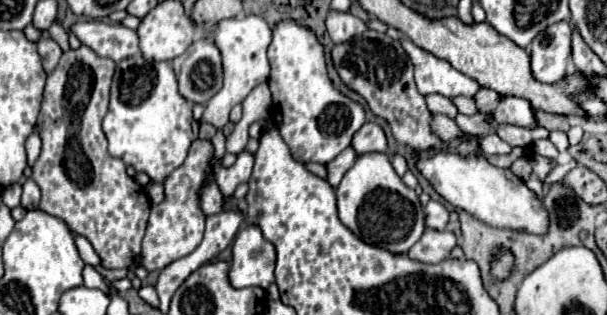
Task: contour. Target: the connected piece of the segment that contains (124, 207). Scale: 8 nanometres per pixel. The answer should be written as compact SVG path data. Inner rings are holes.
M81 45L77 51L61 55L59 65L47 75L37 129L43 141L41 155L33 165L33 181L41 189L39 209L61 217L73 233L89 239L103 261L103 267L129 267L131 257L139 255L143 231L149 219L149 199L141 187L127 175L125 163L107 155L107 139L101 121L109 107L109 87L115 73L115 61L99 57L93 49Z

